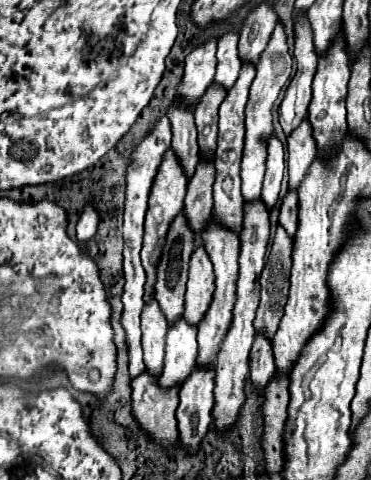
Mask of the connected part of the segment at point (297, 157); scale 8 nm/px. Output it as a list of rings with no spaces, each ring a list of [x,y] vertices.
[[[307,119],[293,131],[287,139],[287,169],[289,169],[289,189],[297,191],[307,169],[311,167],[315,151],[315,141],[311,137],[311,125]]]

